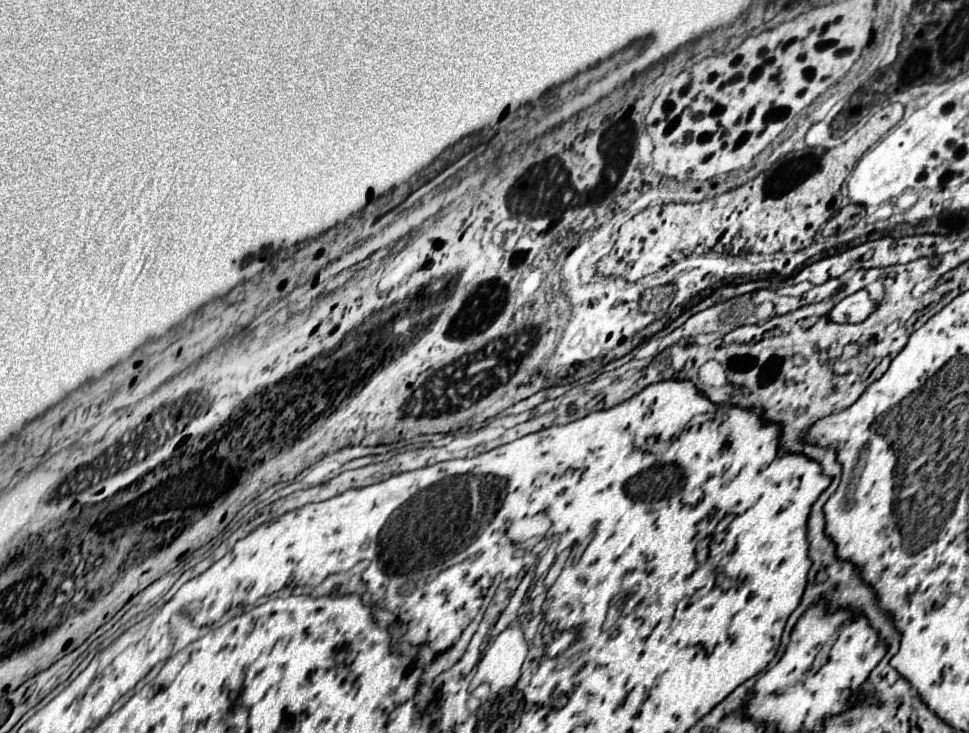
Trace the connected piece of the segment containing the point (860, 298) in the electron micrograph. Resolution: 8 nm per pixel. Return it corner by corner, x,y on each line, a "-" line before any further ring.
861,289
845,297
843,301
839,301
831,311
831,319
835,319
835,323
861,323
875,309
877,309
877,303
869,297
869,291

